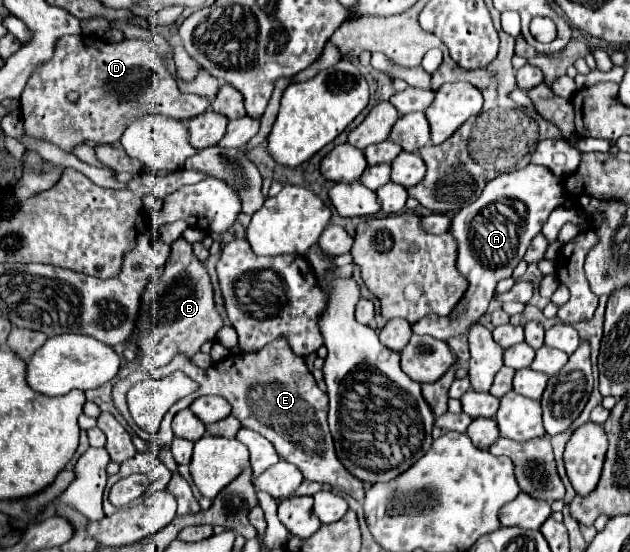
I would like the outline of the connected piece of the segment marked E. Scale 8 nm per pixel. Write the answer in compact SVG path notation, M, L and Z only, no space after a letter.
M279 337L278 340L272 340L270 344L266 344L262 350L256 350L256 352L248 352L248 354L230 354L226 360L222 362L216 362L212 364L210 368L200 368L196 366L188 356L184 354L176 354L172 358L172 362L164 368L158 368L158 370L146 370L146 368L138 368L136 372L132 372L128 378L122 378L114 384L114 390L112 390L112 398L114 398L114 404L120 408L122 416L126 418L126 422L130 424L132 422L132 414L128 412L128 402L126 402L126 384L134 384L138 380L144 380L144 378L162 378L162 376L170 376L172 372L176 370L182 370L186 376L190 376L192 380L196 380L200 384L200 390L192 396L186 396L182 400L178 400L164 416L162 420L162 426L160 426L160 432L156 436L152 434L146 434L148 440L152 442L154 446L154 452L140 452L138 456L134 458L128 458L126 462L120 464L120 472L114 474L114 476L108 476L108 484L105 486L103 494L103 510L110 516L114 512L118 512L120 508L128 508L128 524L136 524L138 516L140 516L140 510L138 506L150 498L144 496L132 500L130 504L126 506L114 506L108 502L108 492L112 488L114 482L118 482L120 478L126 478L130 474L136 474L136 472L144 472L148 474L148 478L152 480L152 484L156 484L156 490L162 490L166 488L166 484L170 482L170 470L162 464L162 460L158 458L158 450L162 446L170 446L174 434L172 434L172 428L170 428L170 422L174 418L176 412L188 408L200 394L218 394L222 398L226 398L232 406L232 416L236 416L244 426L256 430L258 434L262 434L266 440L272 442L272 446L276 448L276 452L280 454L280 458L284 458L286 462L292 462L296 464L304 478L306 480L312 480L312 482L320 482L320 484L330 484L332 488L338 488L342 490L344 494L350 494L352 498L356 498L358 502L364 500L364 482L358 480L356 476L352 476L350 472L346 472L346 468L342 466L342 462L338 460L336 456L336 450L334 450L334 442L332 442L332 436L330 436L330 428L328 428L328 422L326 422L326 414L328 414L328 396L326 392L322 392L314 380L314 376L310 374L308 366L306 366L306 360L298 354L294 354L290 350L290 344L285 338Z

